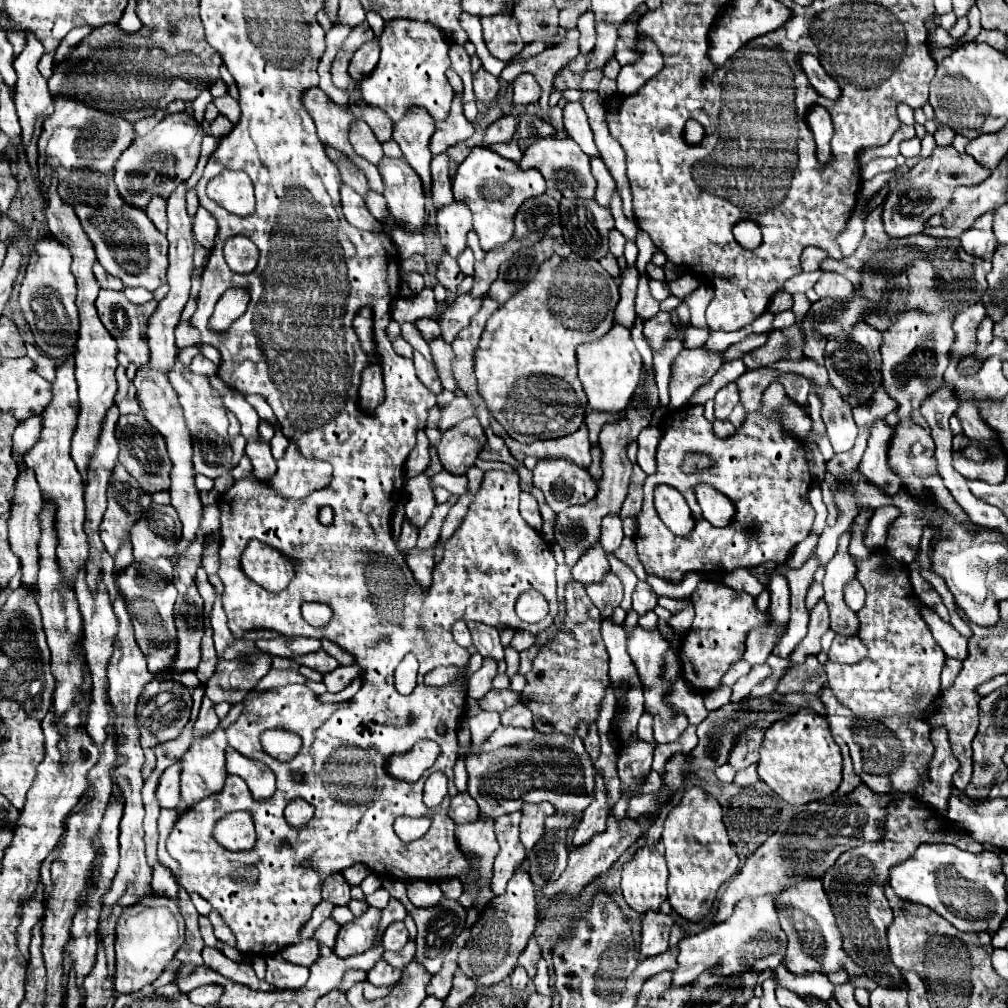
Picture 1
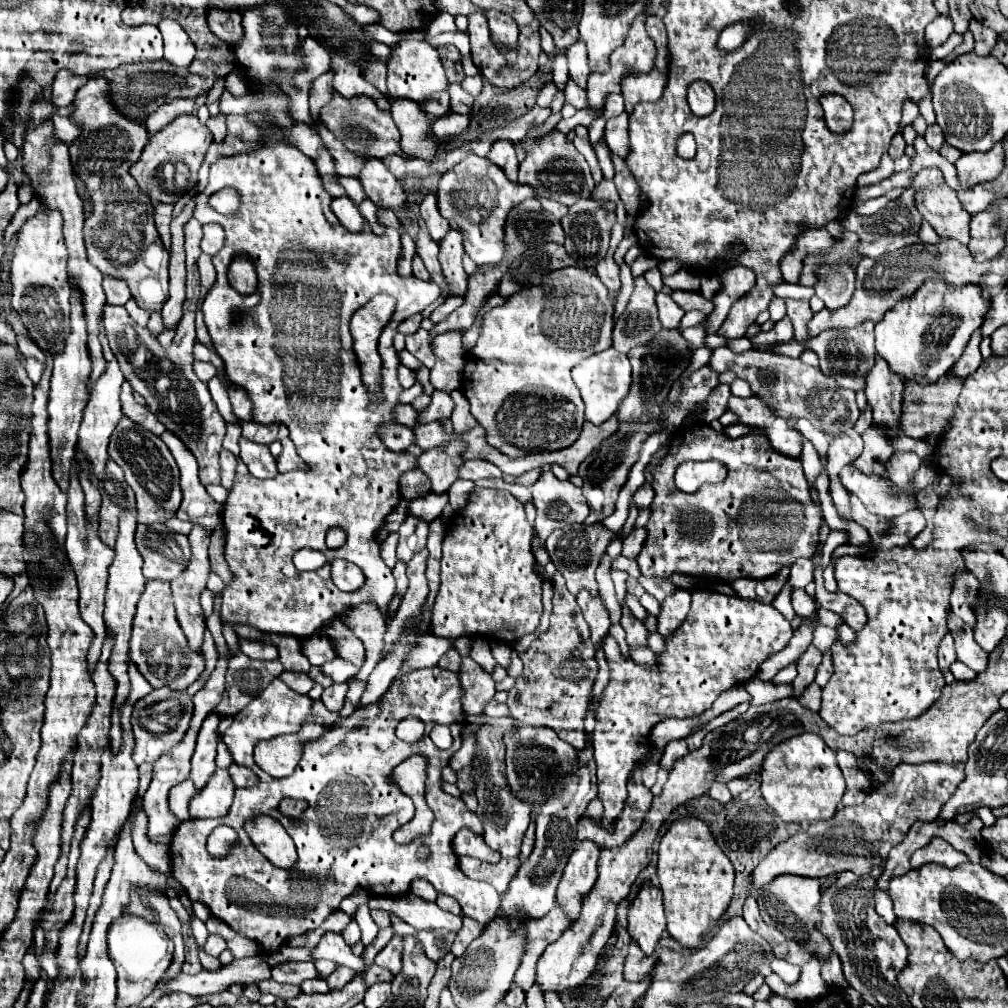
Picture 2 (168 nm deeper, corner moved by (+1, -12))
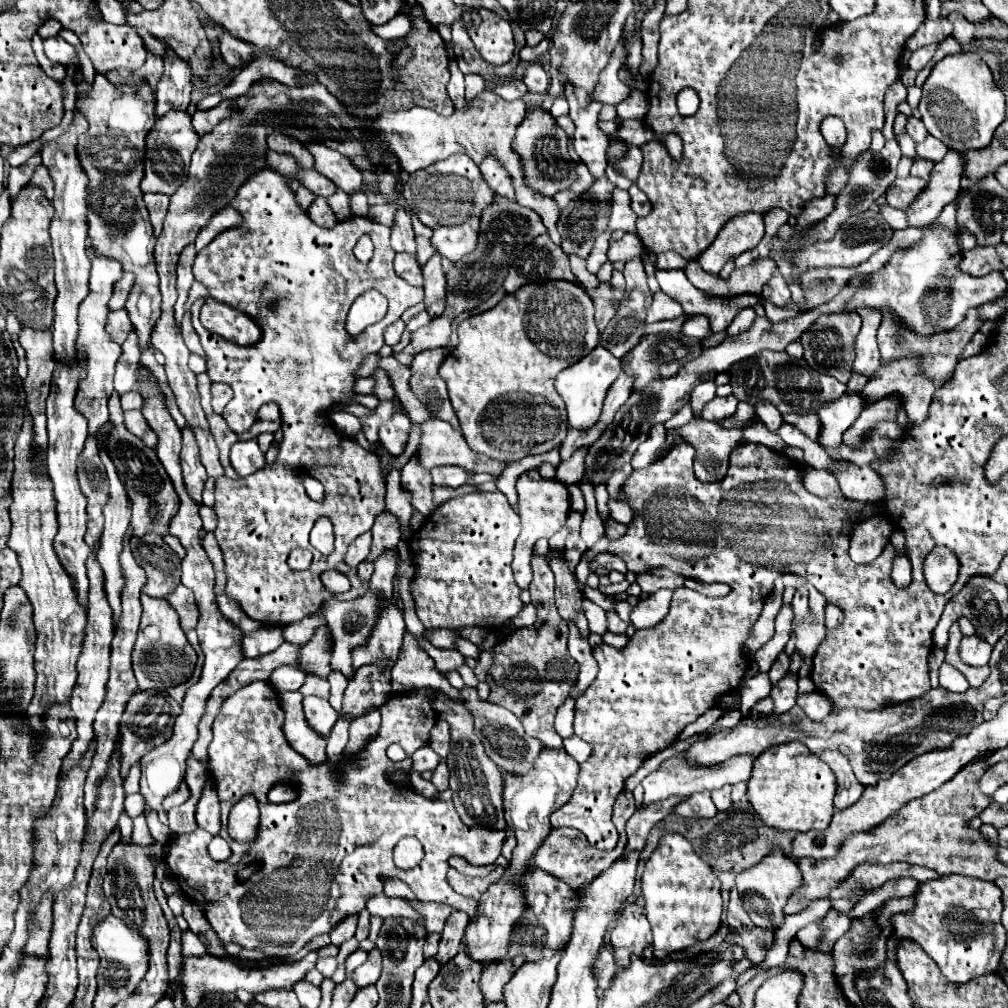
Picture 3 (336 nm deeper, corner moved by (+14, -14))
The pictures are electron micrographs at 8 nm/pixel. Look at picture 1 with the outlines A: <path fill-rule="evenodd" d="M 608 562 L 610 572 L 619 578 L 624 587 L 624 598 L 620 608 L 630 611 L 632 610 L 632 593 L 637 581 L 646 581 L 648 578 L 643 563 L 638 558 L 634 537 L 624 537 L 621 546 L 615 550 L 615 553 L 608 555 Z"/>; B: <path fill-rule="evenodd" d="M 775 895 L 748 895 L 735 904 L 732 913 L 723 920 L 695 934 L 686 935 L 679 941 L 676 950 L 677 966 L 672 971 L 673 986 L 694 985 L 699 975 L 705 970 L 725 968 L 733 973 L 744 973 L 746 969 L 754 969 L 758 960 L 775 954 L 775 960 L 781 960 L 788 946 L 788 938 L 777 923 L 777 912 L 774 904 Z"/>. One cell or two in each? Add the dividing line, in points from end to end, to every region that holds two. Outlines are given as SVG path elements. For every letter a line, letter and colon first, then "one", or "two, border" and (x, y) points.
A: two, border (614, 553), (635, 574), (638, 580)
B: one

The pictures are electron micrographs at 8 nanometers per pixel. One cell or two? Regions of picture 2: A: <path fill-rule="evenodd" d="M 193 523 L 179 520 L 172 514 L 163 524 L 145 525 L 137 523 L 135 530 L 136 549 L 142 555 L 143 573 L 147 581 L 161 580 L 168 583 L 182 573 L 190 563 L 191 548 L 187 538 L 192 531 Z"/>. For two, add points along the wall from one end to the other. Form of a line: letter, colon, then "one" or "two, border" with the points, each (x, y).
A: two, border (163, 524), (173, 531), (183, 533), (186, 536)

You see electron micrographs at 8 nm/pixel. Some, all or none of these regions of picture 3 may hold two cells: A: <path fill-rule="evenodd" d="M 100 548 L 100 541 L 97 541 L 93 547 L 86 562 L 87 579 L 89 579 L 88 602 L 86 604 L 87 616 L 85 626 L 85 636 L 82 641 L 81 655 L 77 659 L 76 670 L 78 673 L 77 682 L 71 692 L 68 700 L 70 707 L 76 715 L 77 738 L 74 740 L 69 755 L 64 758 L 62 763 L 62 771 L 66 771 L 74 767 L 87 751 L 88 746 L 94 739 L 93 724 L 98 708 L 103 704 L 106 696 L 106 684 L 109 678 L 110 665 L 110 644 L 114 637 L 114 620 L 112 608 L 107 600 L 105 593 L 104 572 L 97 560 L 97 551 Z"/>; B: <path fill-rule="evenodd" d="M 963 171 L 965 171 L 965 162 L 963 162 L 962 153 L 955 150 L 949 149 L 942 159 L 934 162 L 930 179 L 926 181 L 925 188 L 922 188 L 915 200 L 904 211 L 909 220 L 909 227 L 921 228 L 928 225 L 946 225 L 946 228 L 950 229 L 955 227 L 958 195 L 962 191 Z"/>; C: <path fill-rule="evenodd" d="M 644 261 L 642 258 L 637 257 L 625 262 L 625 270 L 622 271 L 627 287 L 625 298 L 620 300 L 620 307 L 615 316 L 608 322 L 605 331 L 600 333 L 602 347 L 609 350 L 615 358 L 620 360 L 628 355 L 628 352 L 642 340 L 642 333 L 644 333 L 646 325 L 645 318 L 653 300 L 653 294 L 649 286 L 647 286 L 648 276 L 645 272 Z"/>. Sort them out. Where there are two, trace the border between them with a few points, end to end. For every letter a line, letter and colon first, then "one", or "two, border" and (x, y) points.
A: one
B: two, border (957, 199), (951, 201), (932, 224)
C: one

